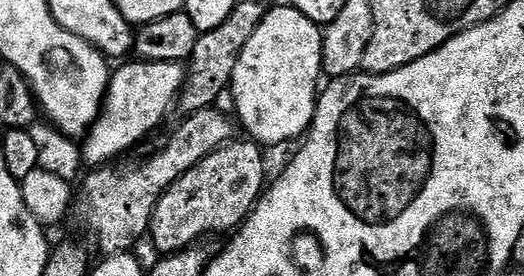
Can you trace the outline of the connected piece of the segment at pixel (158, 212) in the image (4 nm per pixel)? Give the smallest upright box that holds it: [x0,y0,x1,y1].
[150,141,266,255]

